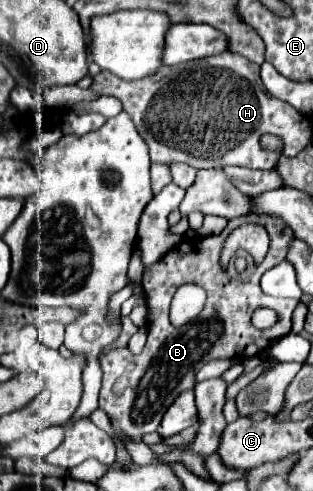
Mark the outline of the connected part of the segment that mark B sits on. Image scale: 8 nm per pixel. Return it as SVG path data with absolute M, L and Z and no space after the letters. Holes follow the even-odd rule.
M249 214L249 222L261 224L267 228L271 236L271 254L267 254L267 258L259 268L251 268L247 272L247 282L241 282L239 278L229 278L225 272L221 272L219 250L227 234L233 228L241 226L243 222L247 222L247 218L243 216L233 218L227 222L221 234L205 236L205 238L195 236L195 238L189 238L187 242L179 242L163 258L159 258L157 262L145 268L143 288L145 288L145 304L147 304L147 344L143 352L131 354L129 348L111 348L99 354L99 364L103 370L99 408L107 412L121 440L123 436L141 440L143 434L155 432L155 430L159 432L159 436L169 438L197 424L193 388L195 388L195 374L201 370L205 362L213 358L233 360L233 358L251 358L251 356L263 354L271 342L291 332L291 314L297 306L297 300L273 298L263 294L259 286L259 278L263 272L267 272L269 268L285 260L293 240L293 230L279 216ZM183 284L197 284L205 288L207 300L205 300L205 308L197 318L193 318L183 328L175 328L169 322L169 302L177 292L177 288ZM257 308L275 310L279 316L277 324L269 330L257 330L251 324L251 314Z

